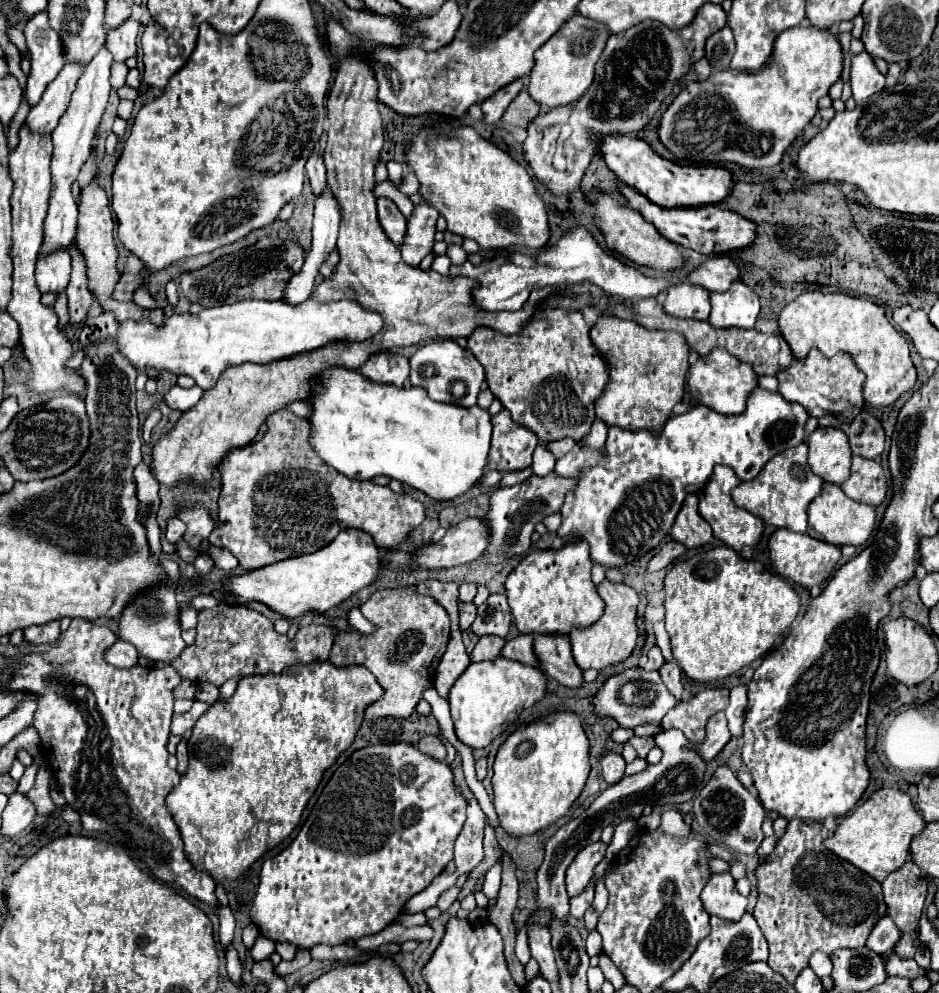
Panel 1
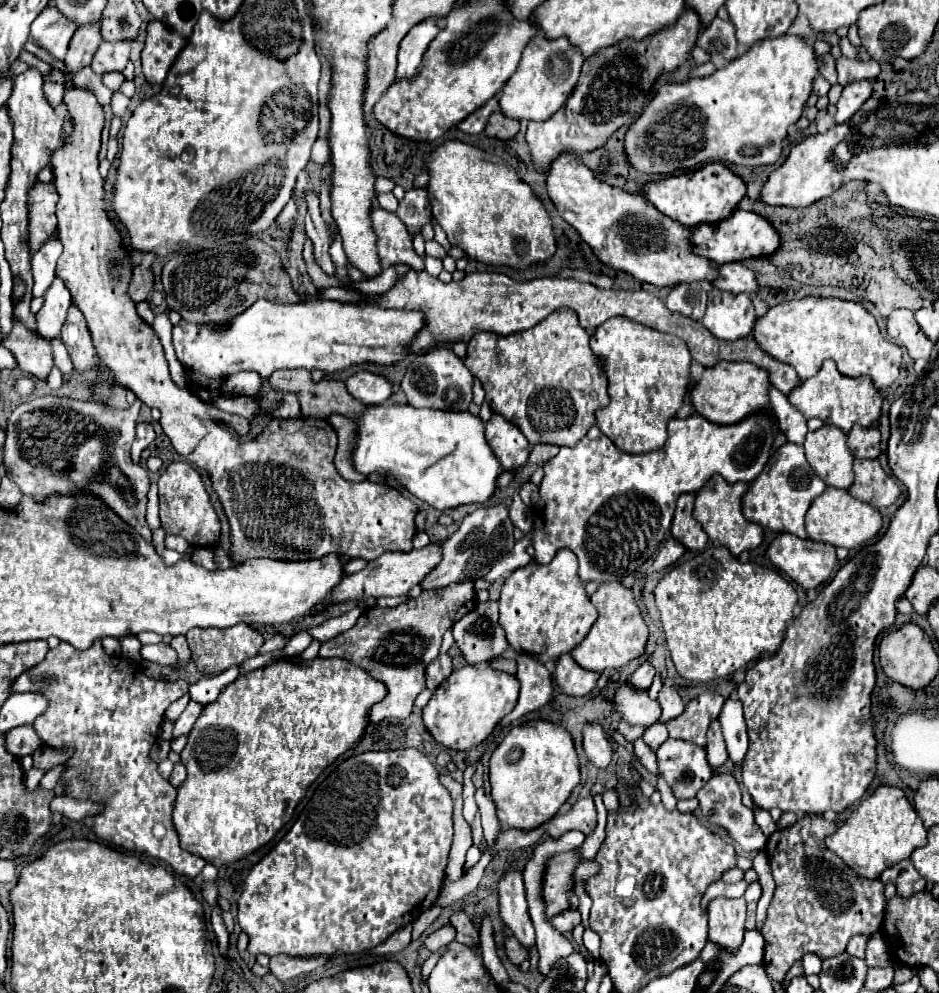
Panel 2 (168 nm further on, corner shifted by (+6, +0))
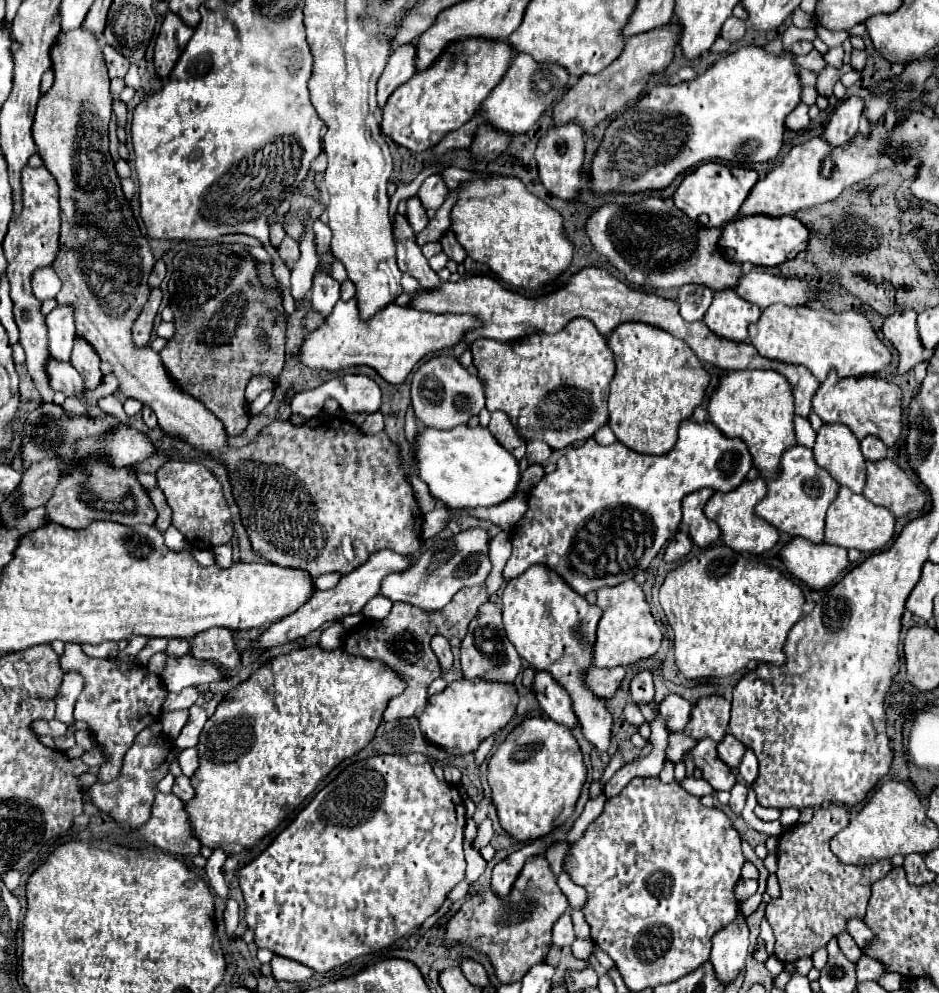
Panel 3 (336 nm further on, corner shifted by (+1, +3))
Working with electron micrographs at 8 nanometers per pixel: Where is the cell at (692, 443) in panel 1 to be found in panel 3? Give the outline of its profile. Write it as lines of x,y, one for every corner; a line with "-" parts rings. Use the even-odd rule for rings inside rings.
681,421
679,439
665,455
643,455
627,449
619,441
611,445
599,445
593,437
589,437
581,447
569,449
557,461
557,469
545,475
529,491
529,509
525,517
513,527
513,553
503,569
503,577
519,577
531,565
543,563
549,569
555,569
579,595
587,595
589,591
633,579
639,571
649,567
659,549
679,529
681,499
687,493
703,487
713,491
731,491
743,483
751,467
753,457
749,447
737,437
723,435
711,421

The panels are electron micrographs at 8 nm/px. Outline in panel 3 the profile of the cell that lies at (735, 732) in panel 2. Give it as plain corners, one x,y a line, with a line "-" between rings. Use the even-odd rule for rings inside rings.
745,747
745,755
741,759
741,765
739,765
739,773
743,775
743,779
751,785
757,777
757,757
753,755
753,749

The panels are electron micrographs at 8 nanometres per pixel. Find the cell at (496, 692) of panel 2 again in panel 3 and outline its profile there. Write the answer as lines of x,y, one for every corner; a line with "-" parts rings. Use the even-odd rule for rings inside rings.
461,677
449,683
441,693
429,697
425,711
419,715
421,733
433,745
445,749
447,753
453,755
473,753
483,739
501,731
511,721
517,703
519,703
519,695
513,683
489,681
483,677
475,677
475,679

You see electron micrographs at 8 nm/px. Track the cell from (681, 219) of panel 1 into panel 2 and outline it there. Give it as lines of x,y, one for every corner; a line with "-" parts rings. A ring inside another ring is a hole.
734,210
734,214
726,220
720,220
720,224
700,224
690,228
692,230
692,246
698,256
710,258
716,264
728,264
728,262
740,262
746,258
760,258
760,256
772,256
780,246
780,234
772,224
762,218
756,212
746,210

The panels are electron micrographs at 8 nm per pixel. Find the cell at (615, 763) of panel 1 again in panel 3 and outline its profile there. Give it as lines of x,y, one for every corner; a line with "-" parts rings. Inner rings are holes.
533,565
521,577
511,579
503,591
503,623
509,641
531,667
549,671
555,681
567,689
573,699
573,711
583,725
585,739
595,745
597,751
605,753
611,745
613,717
603,699
585,691
581,685
581,671
591,667
599,619
601,609
587,603
579,593
573,593
573,589
545,565

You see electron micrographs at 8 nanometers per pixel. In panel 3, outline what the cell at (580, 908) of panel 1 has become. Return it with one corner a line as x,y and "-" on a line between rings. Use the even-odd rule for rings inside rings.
565,913
553,925
553,943
559,947
565,947
565,945
573,945
573,941
575,941
573,921
571,921
571,915

